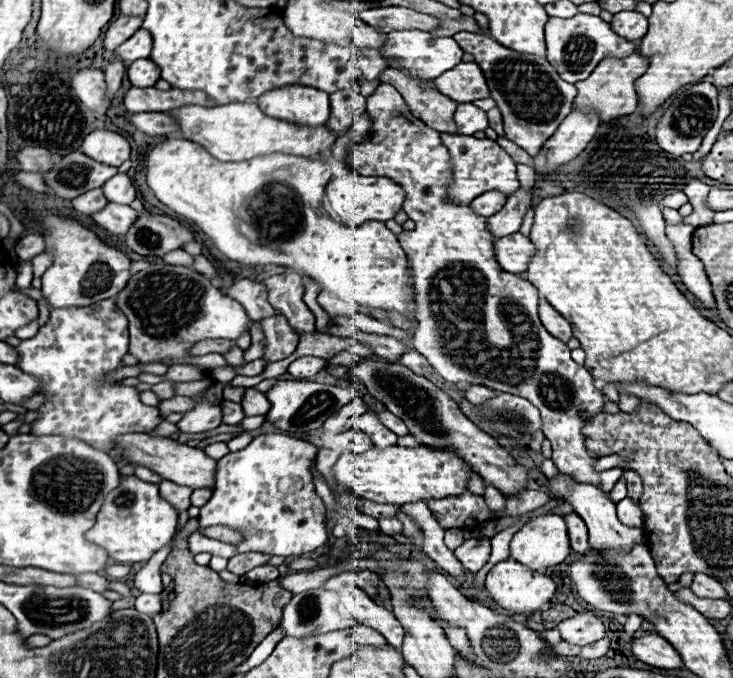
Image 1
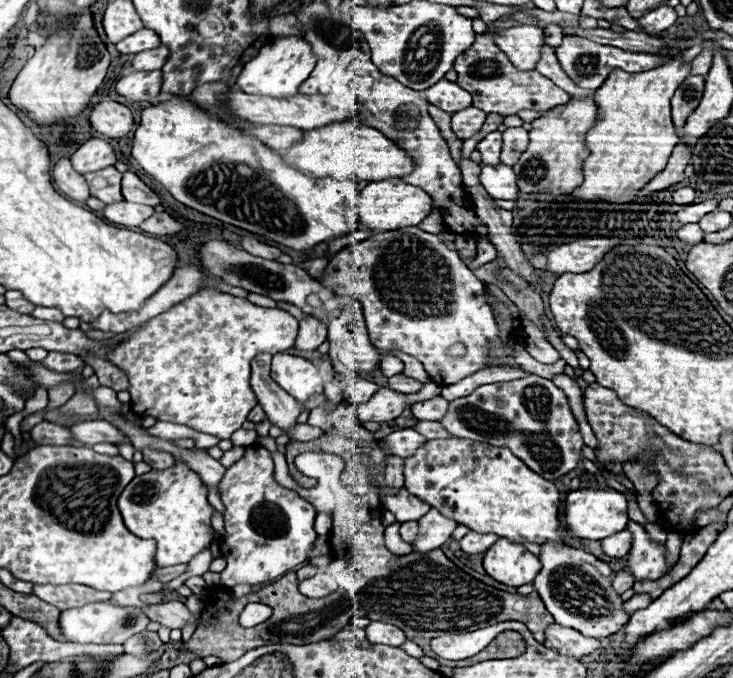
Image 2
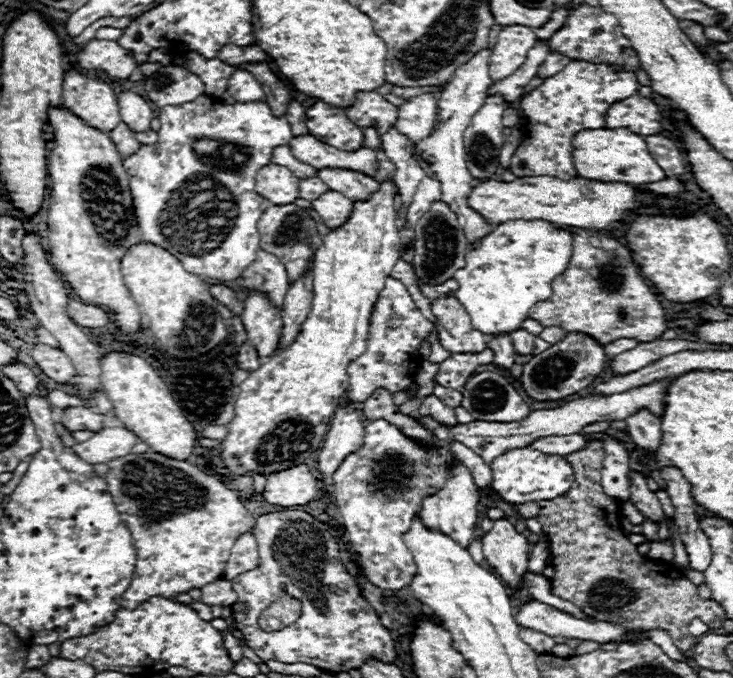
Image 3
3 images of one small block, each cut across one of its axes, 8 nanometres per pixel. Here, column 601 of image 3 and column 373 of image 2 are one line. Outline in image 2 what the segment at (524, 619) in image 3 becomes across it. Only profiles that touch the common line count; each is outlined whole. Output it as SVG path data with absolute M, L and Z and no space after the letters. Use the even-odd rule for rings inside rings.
M372 622L366 628L366 638L372 644L386 644L386 646L400 646L406 642L406 636L400 628L384 622Z

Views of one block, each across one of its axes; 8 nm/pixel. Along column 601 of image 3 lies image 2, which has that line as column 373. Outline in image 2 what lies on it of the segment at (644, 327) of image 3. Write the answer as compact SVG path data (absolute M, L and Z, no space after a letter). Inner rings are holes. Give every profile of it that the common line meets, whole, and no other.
M416 226L372 234L360 244L338 252L328 262L320 282L334 294L350 296L362 304L368 336L376 348L402 350L414 356L440 386L454 384L488 364L488 342L496 338L496 320L490 306L484 302L484 284L460 260L458 252L450 250L436 234L422 232ZM458 342L466 344L466 354L452 358L448 350Z

